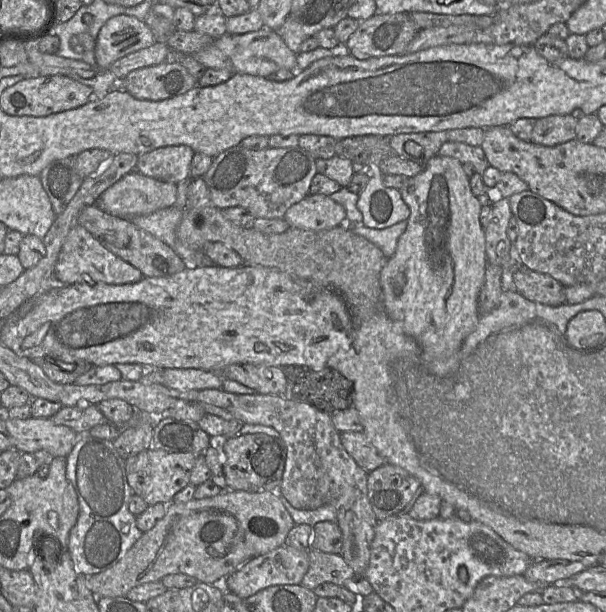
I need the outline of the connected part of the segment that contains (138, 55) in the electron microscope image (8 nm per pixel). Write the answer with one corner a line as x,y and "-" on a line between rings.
155,42
148,48
131,53
113,63
108,70
123,80
136,69
158,65
169,59
172,50
166,43

